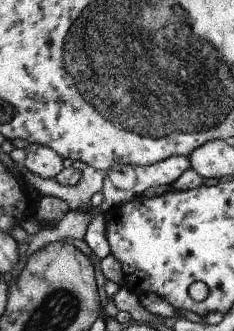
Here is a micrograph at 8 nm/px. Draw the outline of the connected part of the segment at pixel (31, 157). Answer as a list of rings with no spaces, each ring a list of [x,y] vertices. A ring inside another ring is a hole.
[[[34,143],[28,144],[24,148],[26,158],[24,165],[28,171],[42,177],[50,179],[64,169],[63,157],[60,157],[53,149]]]

